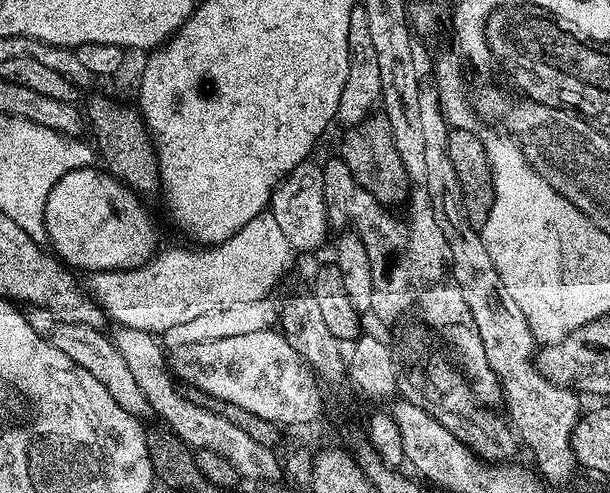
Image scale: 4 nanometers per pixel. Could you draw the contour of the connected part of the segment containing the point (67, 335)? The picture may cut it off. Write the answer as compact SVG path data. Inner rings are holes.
M30 308L25 313L25 317L32 326L32 330L36 330L36 334L40 334L40 338L44 338L52 346L56 346L56 350L60 350L60 354L72 358L72 362L76 362L76 366L88 370L88 374L92 374L92 378L96 378L96 382L100 382L100 386L104 386L104 390L108 390L108 394L112 394L112 398L116 398L116 402L120 402L120 406L128 414L139 418L147 415L146 399L140 386L136 386L136 378L132 378L132 370L128 370L128 362L124 362L124 356L120 354L120 350L116 350L113 339L107 333L105 336L101 332L103 330L101 327L93 324L64 322L56 319L52 313L43 308Z

